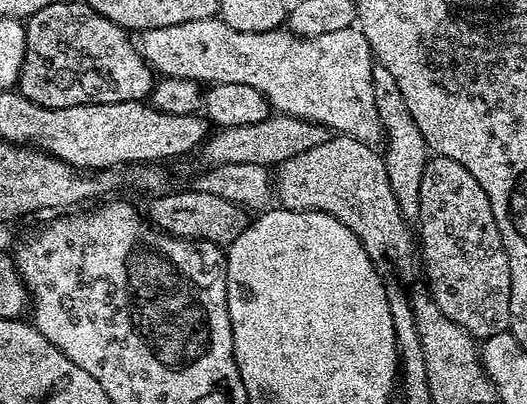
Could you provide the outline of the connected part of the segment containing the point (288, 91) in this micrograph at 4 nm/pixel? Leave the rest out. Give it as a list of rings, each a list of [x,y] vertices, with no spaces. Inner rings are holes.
[[[221,18],[205,21],[185,21],[185,25],[169,25],[144,31],[137,46],[151,70],[163,77],[185,77],[203,85],[236,83],[253,85],[280,115],[301,117],[327,128],[331,133],[352,135],[364,143],[374,144],[381,135],[377,105],[373,101],[373,68],[377,66],[371,46],[358,26],[336,29],[334,33],[301,37],[290,29],[276,29],[261,33],[245,33],[225,25]]]

